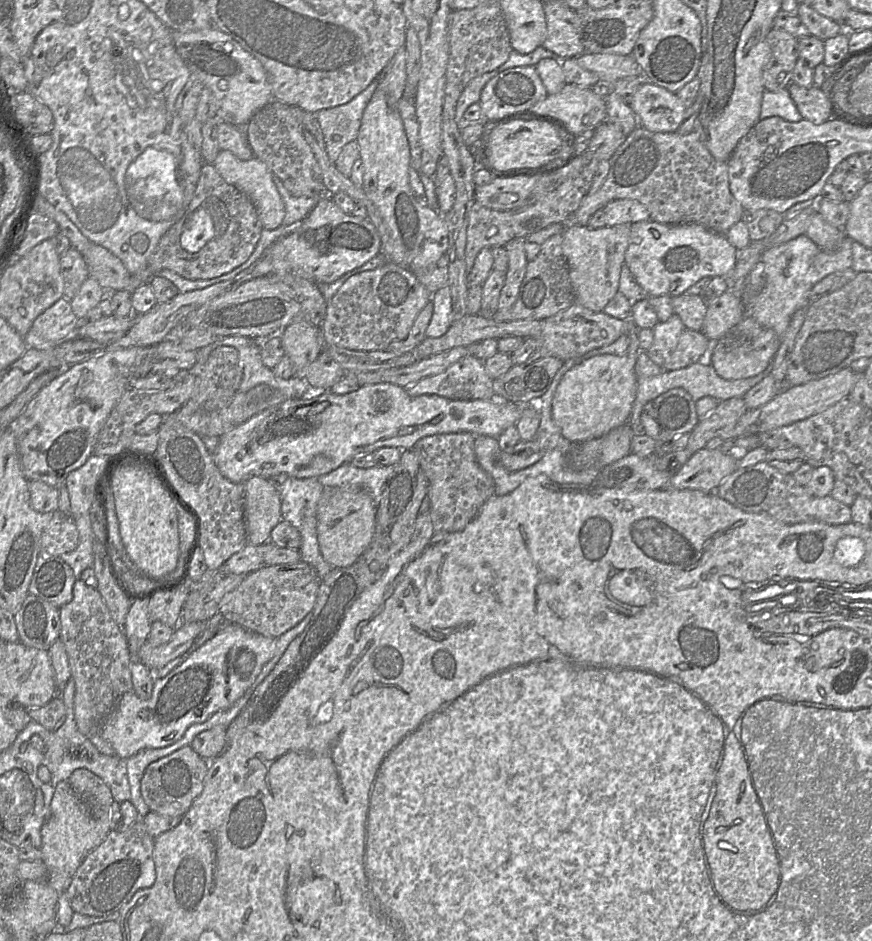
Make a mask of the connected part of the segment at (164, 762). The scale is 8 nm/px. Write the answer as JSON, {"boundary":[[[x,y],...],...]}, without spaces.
{"boundary":[[[190,745],[150,763],[141,779],[141,794],[150,811],[168,818],[182,818],[204,788],[209,761],[200,757]]]}

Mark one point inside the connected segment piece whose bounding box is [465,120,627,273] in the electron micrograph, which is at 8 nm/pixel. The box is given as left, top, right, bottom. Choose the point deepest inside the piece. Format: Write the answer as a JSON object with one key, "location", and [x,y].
{"location":[558,193]}

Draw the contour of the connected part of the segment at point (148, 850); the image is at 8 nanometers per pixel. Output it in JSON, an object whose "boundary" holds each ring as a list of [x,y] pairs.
{"boundary":[[[141,819],[122,831],[110,830],[103,842],[84,858],[64,892],[73,911],[107,916],[119,911],[136,891],[151,887],[156,879],[154,839]]]}

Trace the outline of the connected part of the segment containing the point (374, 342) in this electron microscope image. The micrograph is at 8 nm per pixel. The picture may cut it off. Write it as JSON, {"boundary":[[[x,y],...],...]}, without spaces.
{"boundary":[[[385,262],[383,265],[373,269],[366,270],[364,272],[358,273],[347,279],[341,287],[337,290],[336,294],[331,298],[327,303],[326,315],[320,325],[321,334],[324,338],[324,341],[327,344],[336,345],[338,347],[346,348],[349,350],[355,351],[375,351],[375,350],[385,350],[388,345],[392,342],[397,342],[404,340],[408,334],[409,329],[411,328],[414,319],[418,313],[424,308],[427,302],[431,301],[431,295],[425,286],[418,280],[416,275],[409,269],[400,265],[397,265],[393,262]]]}

